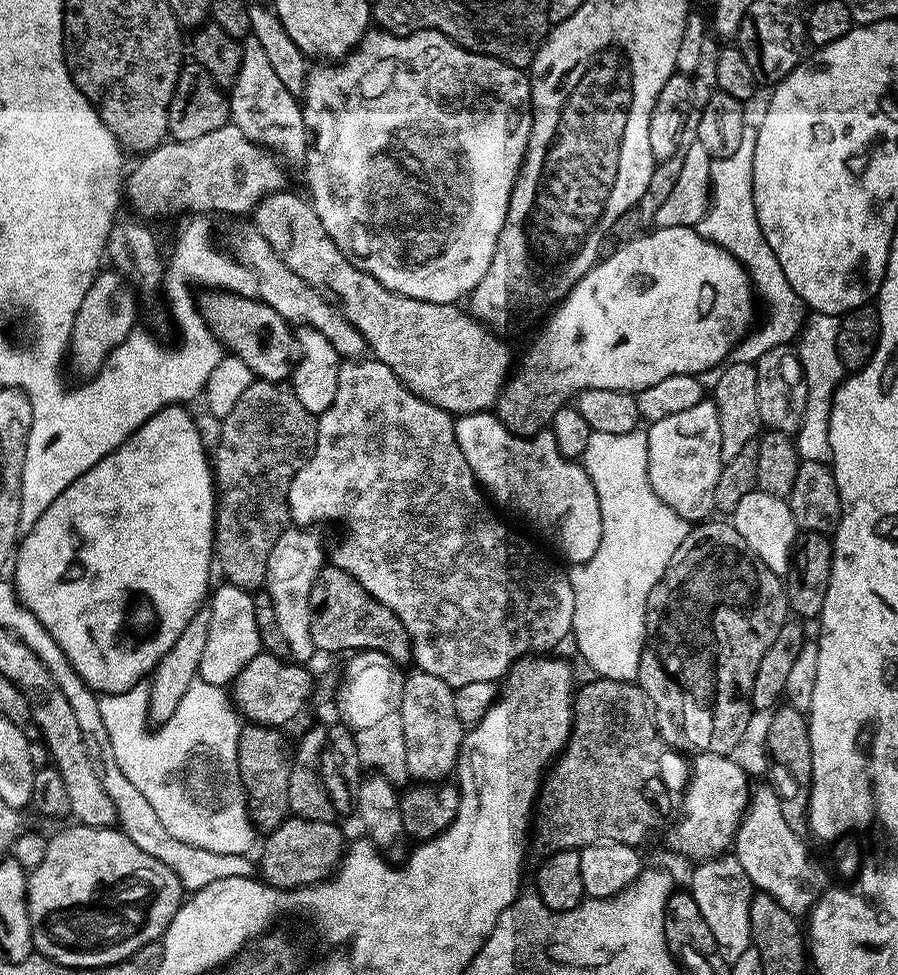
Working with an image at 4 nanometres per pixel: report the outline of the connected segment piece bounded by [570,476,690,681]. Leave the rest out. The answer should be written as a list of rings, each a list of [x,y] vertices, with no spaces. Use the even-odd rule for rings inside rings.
[[[650,478],[644,480],[606,480],[606,490],[597,490],[602,510],[602,542],[594,550],[594,558],[571,569],[570,579],[574,590],[574,618],[571,635],[576,636],[576,648],[584,655],[584,660],[593,668],[597,677],[605,680],[635,681],[640,665],[640,655],[644,649],[646,636],[646,614],[648,599],[658,586],[674,550],[690,531],[689,521],[683,520],[672,509],[671,503],[663,500],[657,489],[652,488]]]

